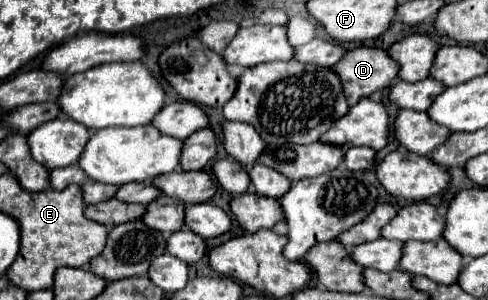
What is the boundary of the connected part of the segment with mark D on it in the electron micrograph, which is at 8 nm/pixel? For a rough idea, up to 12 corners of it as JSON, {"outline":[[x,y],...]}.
{"outline":[[372,47],[348,51],[332,71],[348,105],[384,91],[398,67]]}

